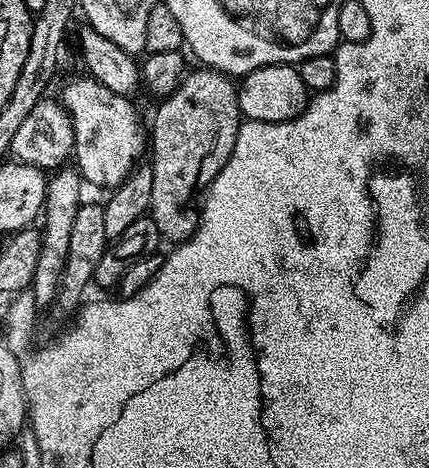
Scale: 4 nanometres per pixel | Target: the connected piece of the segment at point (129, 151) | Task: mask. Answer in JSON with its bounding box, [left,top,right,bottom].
[61,77,149,188]

